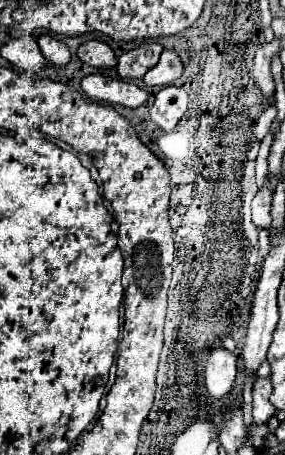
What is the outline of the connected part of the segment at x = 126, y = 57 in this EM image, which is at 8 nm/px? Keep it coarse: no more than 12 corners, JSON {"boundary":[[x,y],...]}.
{"boundary":[[140,44],[118,58],[122,78],[142,78],[158,62],[160,44]]}

